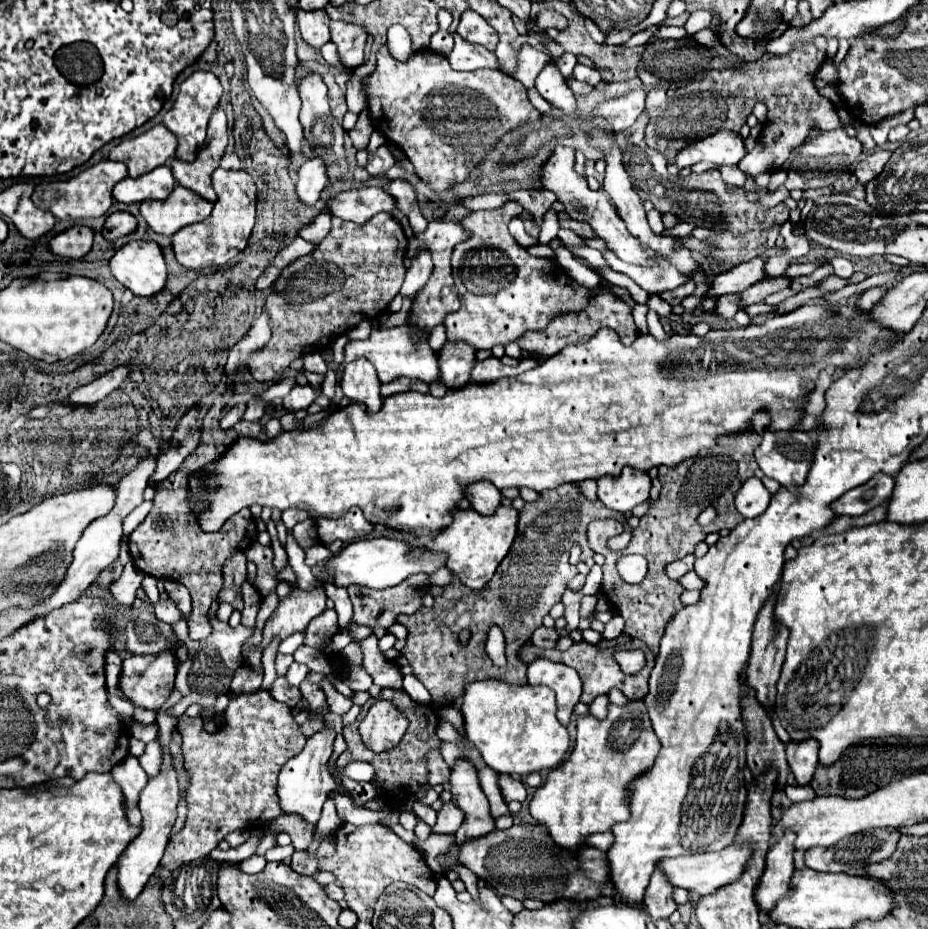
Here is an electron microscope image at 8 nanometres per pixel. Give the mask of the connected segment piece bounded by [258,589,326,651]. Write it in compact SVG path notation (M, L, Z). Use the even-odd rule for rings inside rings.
M292 589L284 601L278 603L272 617L266 621L260 649L264 651L274 639L282 641L296 631L304 631L312 617L326 609L326 593L322 589L302 591Z

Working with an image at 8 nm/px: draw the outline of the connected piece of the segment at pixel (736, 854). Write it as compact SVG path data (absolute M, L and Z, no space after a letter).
M732 843L718 853L696 853L696 855L686 855L686 857L662 859L658 865L674 887L684 887L688 891L696 891L698 895L712 895L720 887L738 881L744 873L746 863L752 859L752 855L754 855L754 849L750 849L748 843Z

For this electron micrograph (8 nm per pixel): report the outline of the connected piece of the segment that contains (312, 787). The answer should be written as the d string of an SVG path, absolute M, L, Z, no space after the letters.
M324 723L324 727L314 733L312 737L306 739L306 745L302 749L302 753L298 753L294 759L290 759L278 777L278 797L282 803L282 809L286 813L298 813L302 815L308 823L318 823L320 819L320 811L324 801L328 799L328 793L332 789L336 789L336 783L332 779L332 775L326 771L326 763L332 755L332 745L336 739L336 729L330 723Z

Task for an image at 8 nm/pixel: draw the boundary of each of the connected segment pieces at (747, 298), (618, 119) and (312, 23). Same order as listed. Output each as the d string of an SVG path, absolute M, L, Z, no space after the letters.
M772 277L772 279L762 279L754 285L750 285L746 291L742 291L742 303L744 305L752 305L752 303L760 303L764 301L768 295L776 293L776 291L782 291L782 289L788 289L792 283L790 277Z
M632 91L620 99L600 103L594 109L592 117L604 117L606 121L610 121L610 125L616 133L624 131L630 125L634 125L636 117L644 111L644 97L646 97L644 91Z
M294 7L294 15L302 33L302 39L312 45L314 49L320 49L324 43L330 41L330 17L324 11L302 11Z

